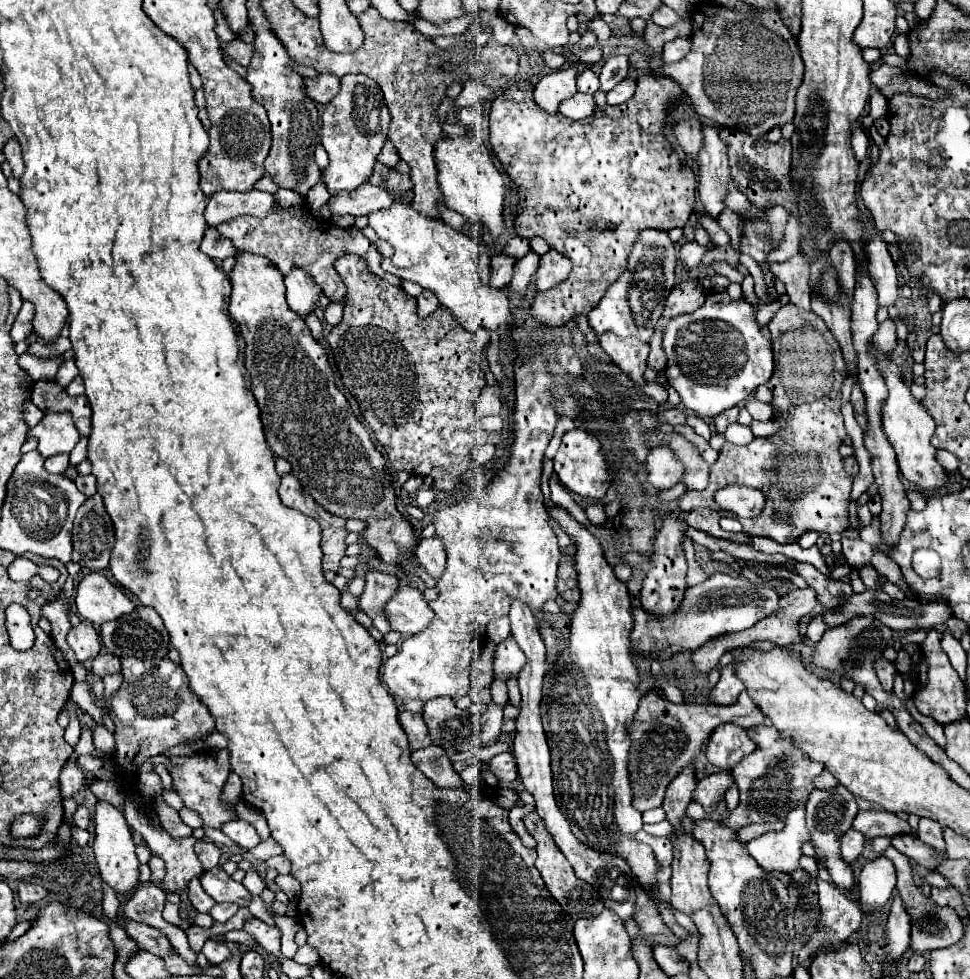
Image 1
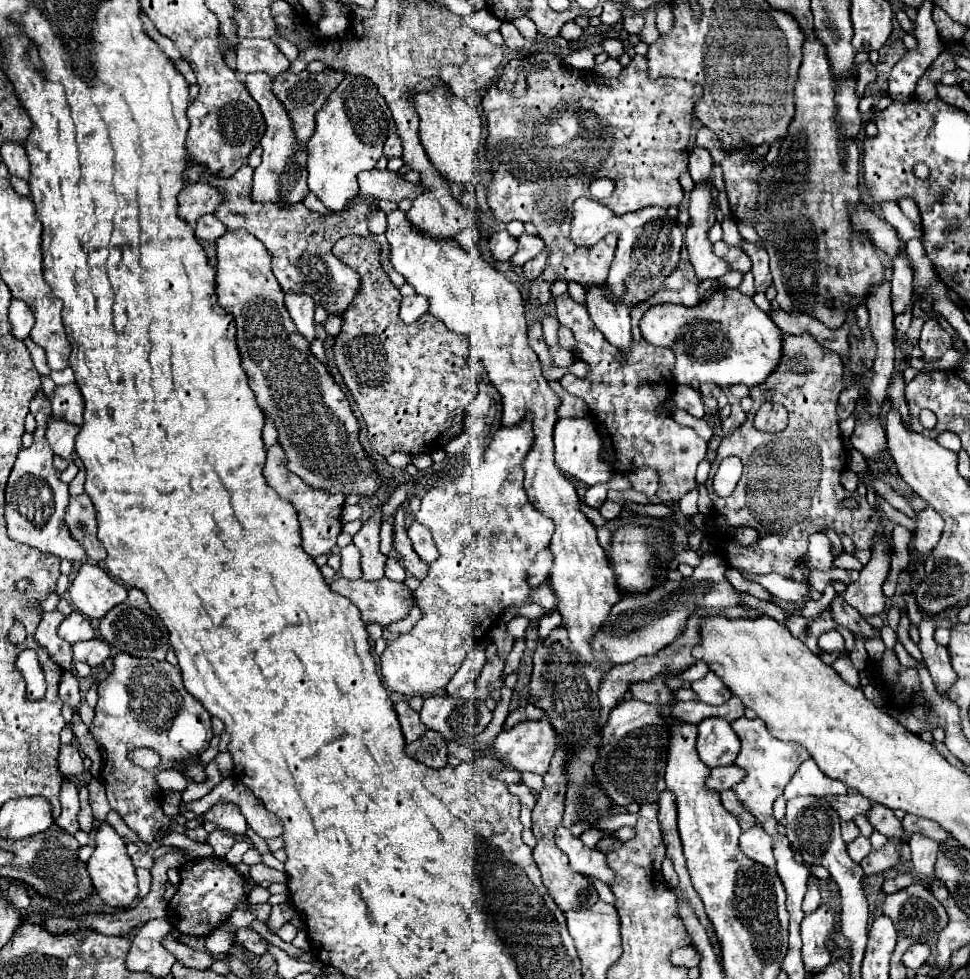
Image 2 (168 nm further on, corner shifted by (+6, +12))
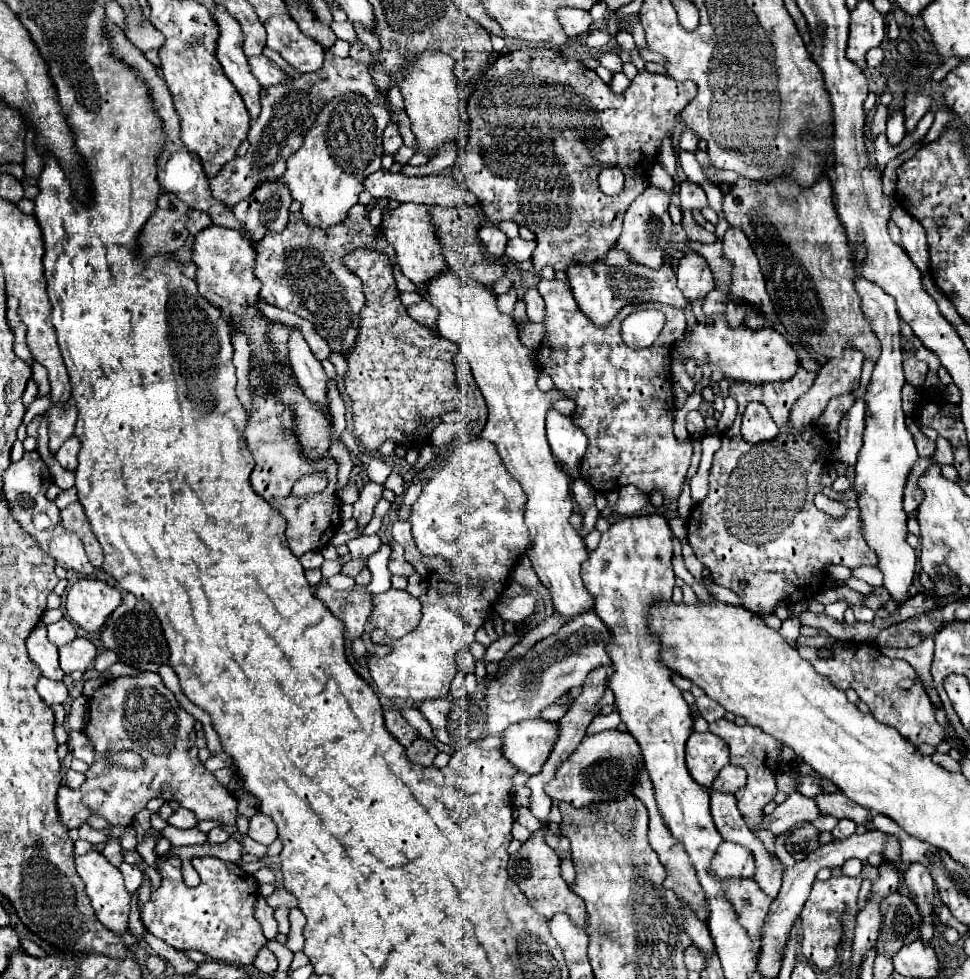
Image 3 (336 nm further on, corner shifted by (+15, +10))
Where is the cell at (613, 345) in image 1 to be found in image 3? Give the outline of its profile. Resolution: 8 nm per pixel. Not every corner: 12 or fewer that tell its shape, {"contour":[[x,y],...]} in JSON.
{"contour":[[614,246],[600,266],[566,270],[580,310],[606,326],[622,306],[680,310],[668,256],[658,270]]}

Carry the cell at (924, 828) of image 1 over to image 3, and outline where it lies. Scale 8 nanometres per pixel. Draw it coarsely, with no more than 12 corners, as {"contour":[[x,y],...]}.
{"contour":[[912,864],[904,882],[920,908],[920,942],[934,938],[934,880]]}

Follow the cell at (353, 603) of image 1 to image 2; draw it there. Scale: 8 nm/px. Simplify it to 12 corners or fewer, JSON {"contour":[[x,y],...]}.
{"contour":[[389,578],[333,580],[363,622],[389,626],[413,606],[413,592]]}

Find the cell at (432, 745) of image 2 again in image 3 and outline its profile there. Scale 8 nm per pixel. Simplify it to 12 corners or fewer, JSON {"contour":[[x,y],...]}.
{"contour":[[416,738],[406,748],[408,760],[430,766],[438,754],[430,740]]}

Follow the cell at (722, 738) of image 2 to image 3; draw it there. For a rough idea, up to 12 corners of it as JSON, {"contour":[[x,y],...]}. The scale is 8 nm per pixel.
{"contour":[[712,732],[690,734],[686,768],[700,786],[712,780],[730,756]]}

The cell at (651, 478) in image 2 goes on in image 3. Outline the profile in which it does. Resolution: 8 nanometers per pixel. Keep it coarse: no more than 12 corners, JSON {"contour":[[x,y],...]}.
{"contour":[[636,486],[618,490],[614,512],[630,516],[648,504]]}

